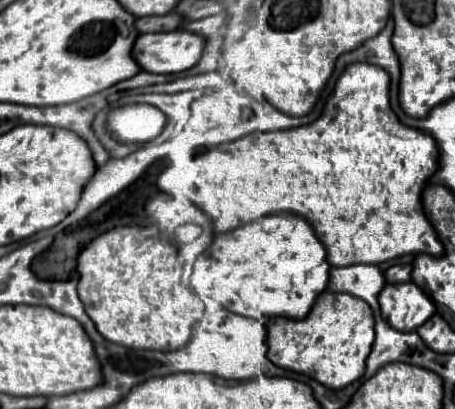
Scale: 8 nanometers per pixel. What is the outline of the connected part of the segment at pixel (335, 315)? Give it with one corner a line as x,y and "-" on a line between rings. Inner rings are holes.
324,291
304,319
274,317
268,323
268,359
296,373
304,373
330,389
344,389
364,375
364,363
374,343
374,317
366,301

